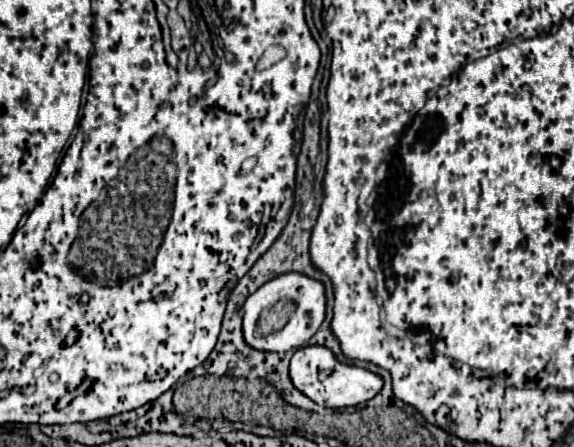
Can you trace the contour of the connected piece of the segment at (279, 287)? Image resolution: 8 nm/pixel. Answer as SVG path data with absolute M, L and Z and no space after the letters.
M286 272L248 296L244 304L244 338L264 352L286 352L308 342L326 318L326 288L320 280L300 272Z

